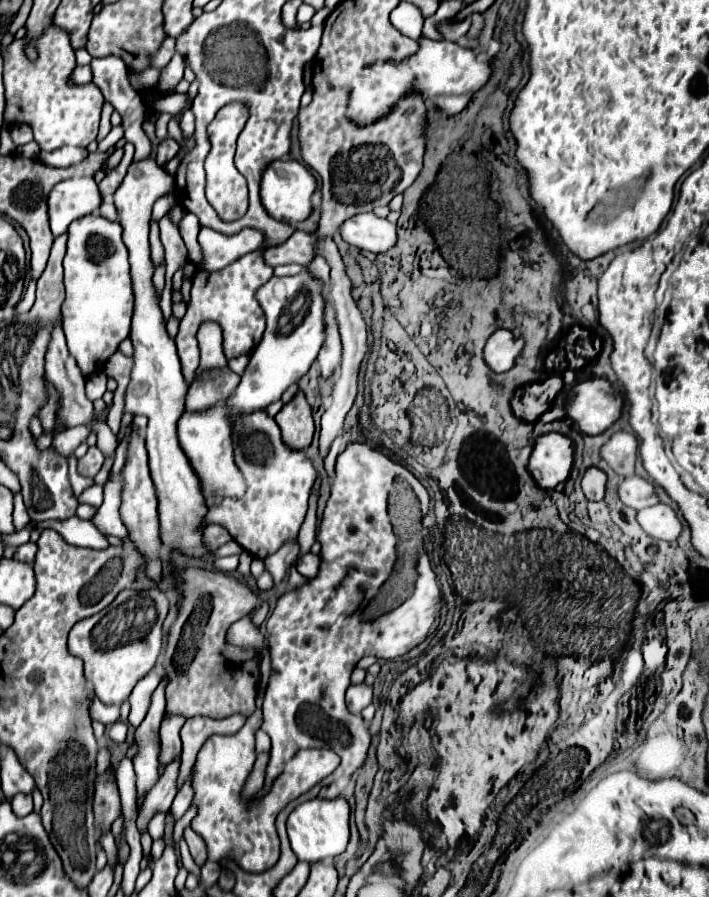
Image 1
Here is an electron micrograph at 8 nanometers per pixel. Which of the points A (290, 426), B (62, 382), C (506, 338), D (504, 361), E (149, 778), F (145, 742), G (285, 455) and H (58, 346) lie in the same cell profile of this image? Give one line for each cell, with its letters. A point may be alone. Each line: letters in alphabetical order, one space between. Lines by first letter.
A
B H
C D
E F
G

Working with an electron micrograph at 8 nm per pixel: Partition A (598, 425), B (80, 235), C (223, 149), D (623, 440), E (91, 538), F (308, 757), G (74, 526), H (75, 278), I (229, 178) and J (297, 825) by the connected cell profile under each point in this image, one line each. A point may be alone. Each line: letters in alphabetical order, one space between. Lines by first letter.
A
B H
C I
D
E G
F
J

